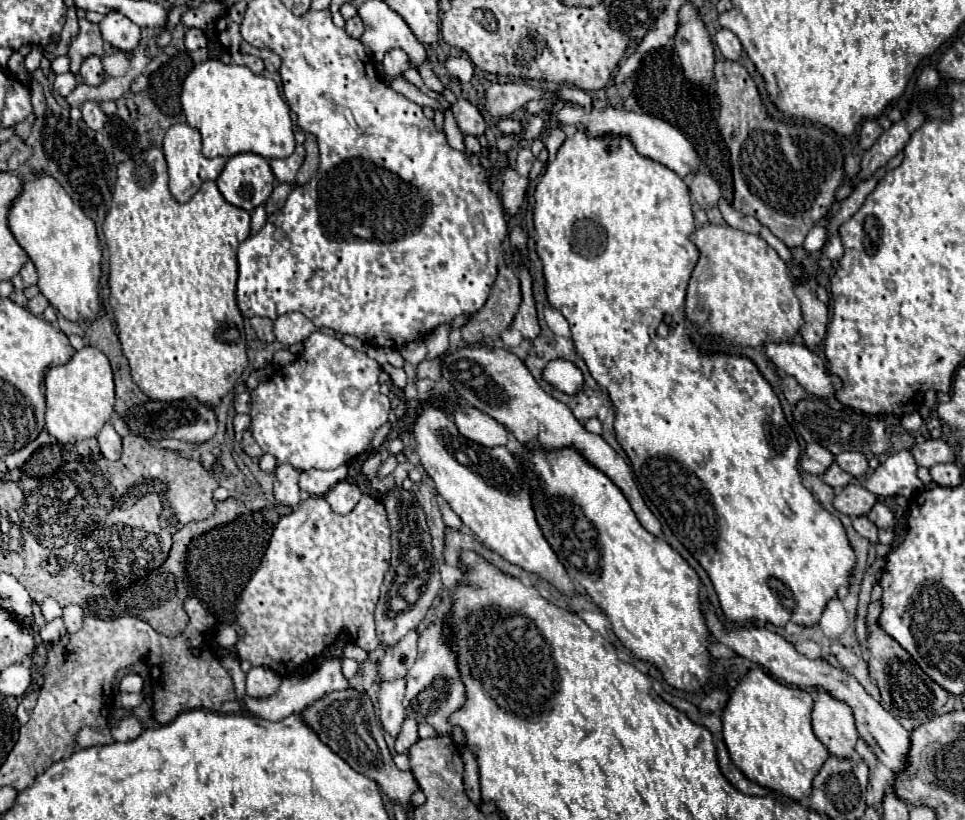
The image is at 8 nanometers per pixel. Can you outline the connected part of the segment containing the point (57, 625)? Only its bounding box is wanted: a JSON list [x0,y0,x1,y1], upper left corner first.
[39,619,65,641]

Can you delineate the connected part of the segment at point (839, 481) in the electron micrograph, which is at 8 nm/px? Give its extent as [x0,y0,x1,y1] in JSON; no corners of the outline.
[821,463,851,489]

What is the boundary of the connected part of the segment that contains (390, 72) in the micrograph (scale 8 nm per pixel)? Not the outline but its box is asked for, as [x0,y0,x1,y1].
[381,51,413,77]

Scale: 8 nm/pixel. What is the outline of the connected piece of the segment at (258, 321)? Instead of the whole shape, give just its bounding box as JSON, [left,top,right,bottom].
[249,317,275,343]

